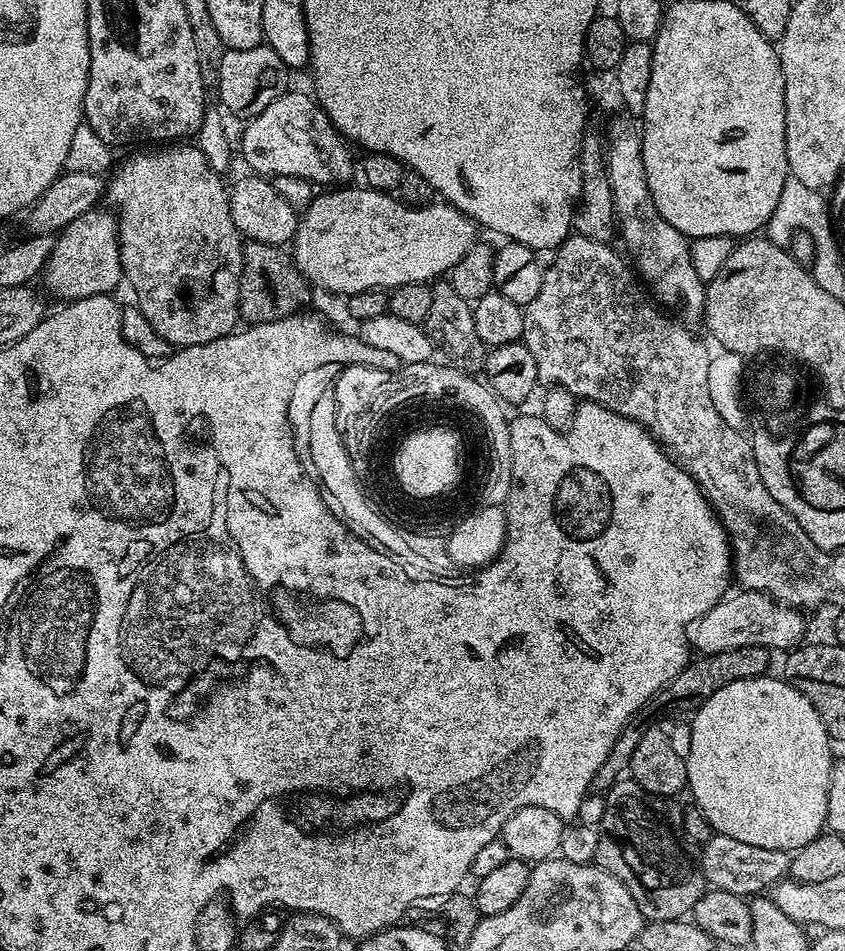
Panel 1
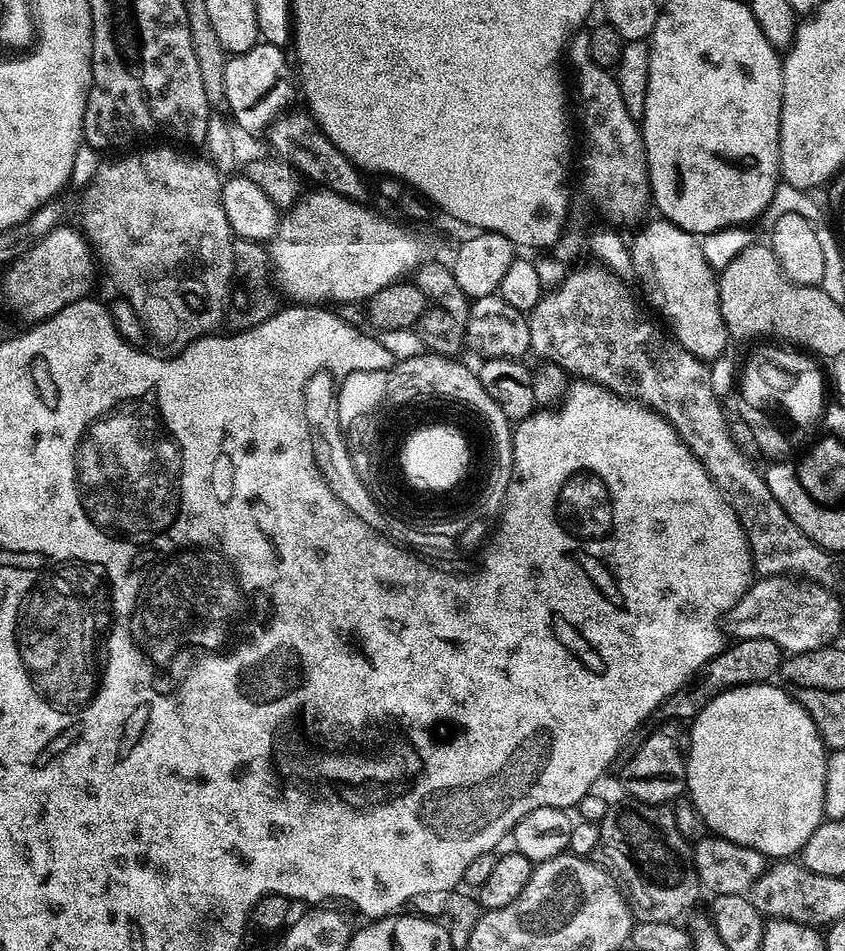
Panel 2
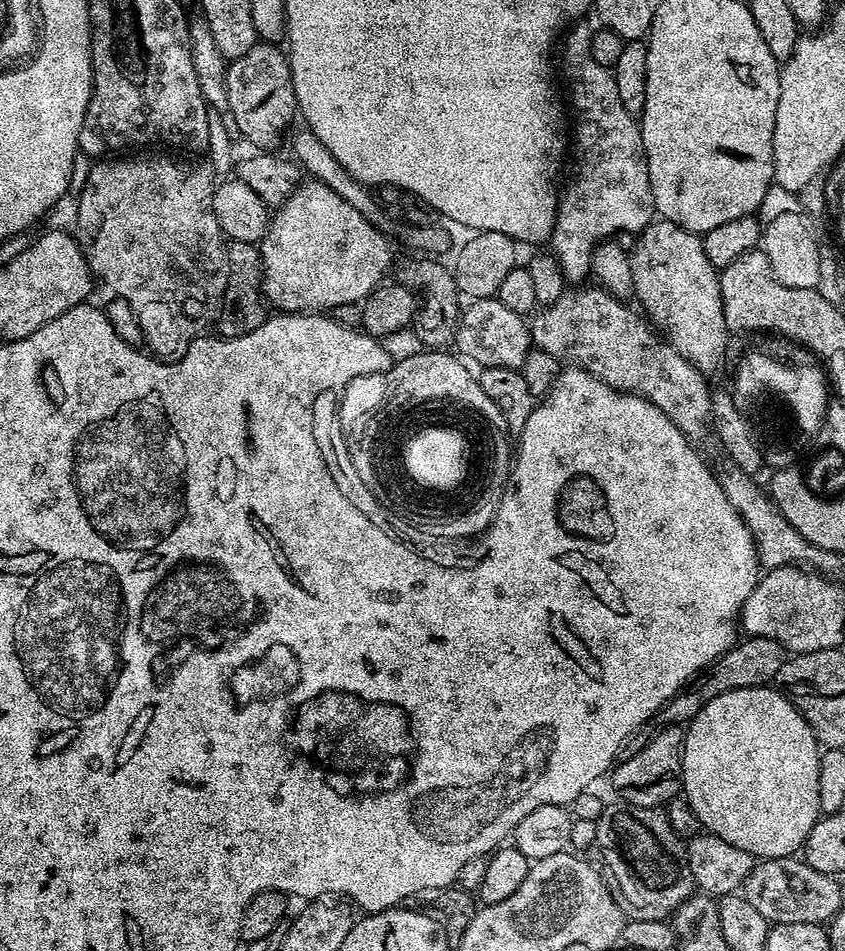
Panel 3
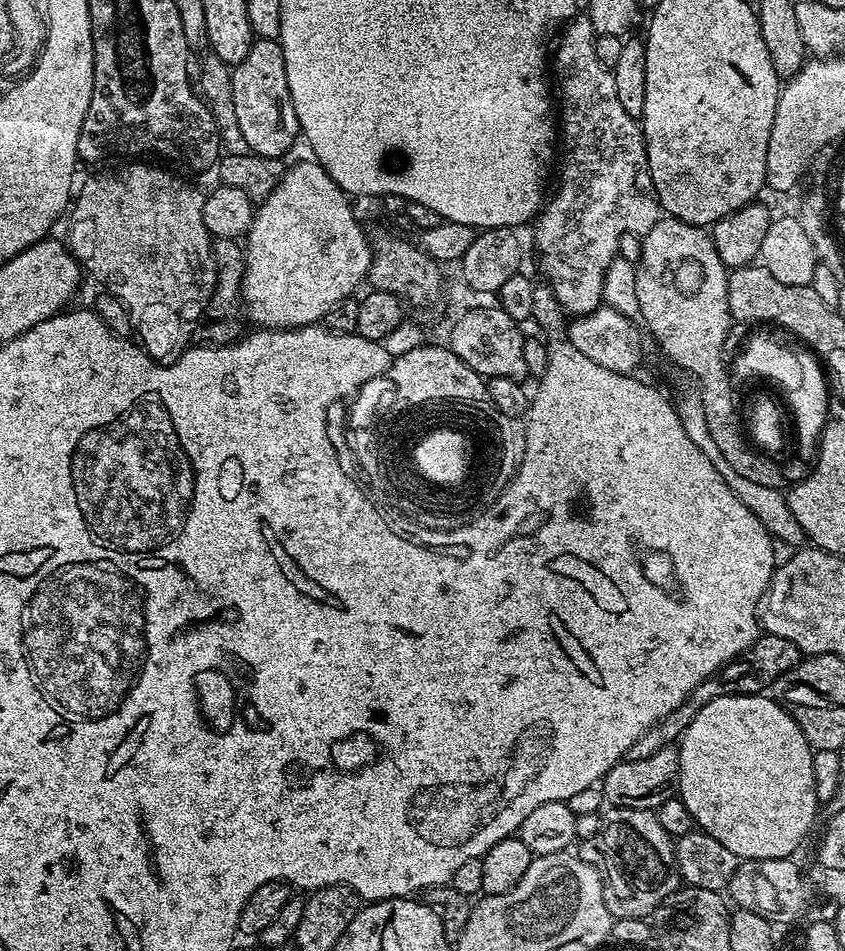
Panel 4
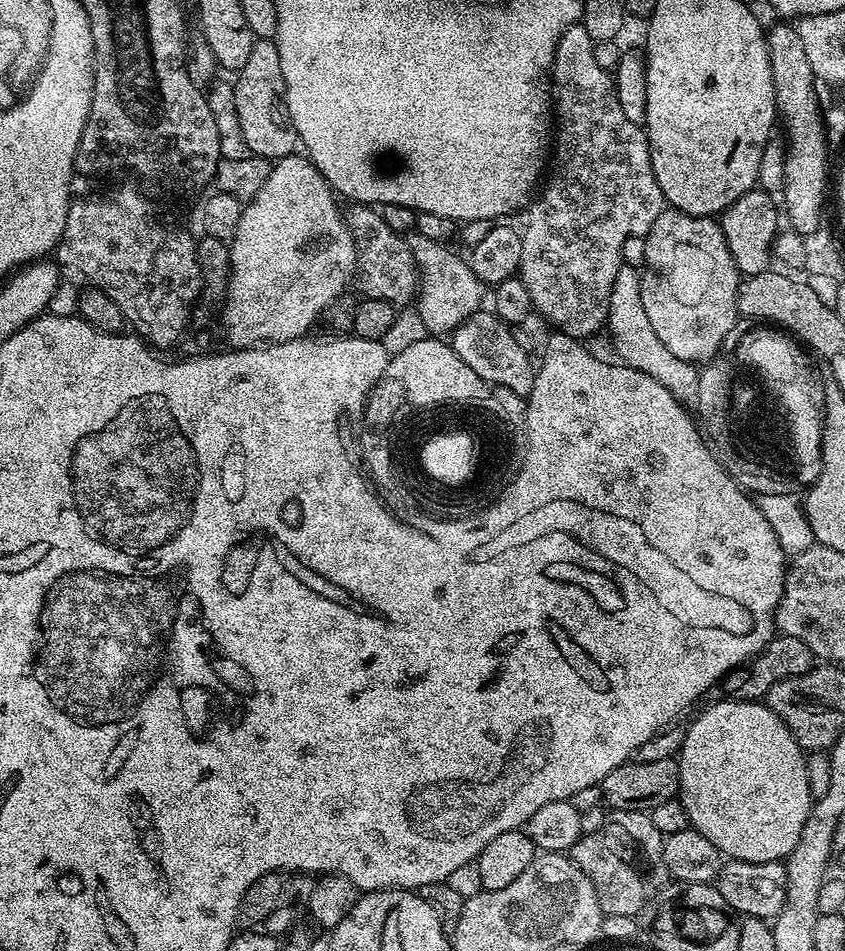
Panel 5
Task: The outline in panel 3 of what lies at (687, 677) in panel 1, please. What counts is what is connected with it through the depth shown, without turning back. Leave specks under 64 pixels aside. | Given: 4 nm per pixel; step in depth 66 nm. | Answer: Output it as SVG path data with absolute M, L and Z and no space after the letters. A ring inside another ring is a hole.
M748 636L728 649L713 664L709 664L695 680L680 689L666 705L667 723L684 726L691 722L700 711L723 692L733 692L743 688L763 688L775 681L778 670L782 670L786 659L786 649L774 638Z

